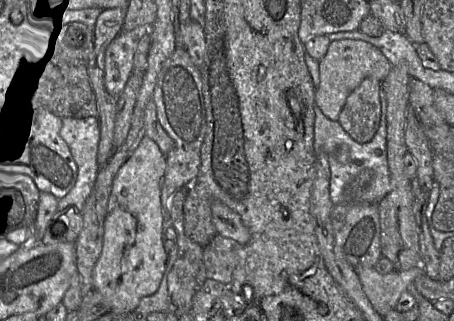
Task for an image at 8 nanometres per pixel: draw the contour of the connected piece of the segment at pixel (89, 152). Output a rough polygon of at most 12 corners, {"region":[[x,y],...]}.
{"region":[[97,117],[65,118],[60,136],[78,176],[58,210],[80,211],[100,170]]}

